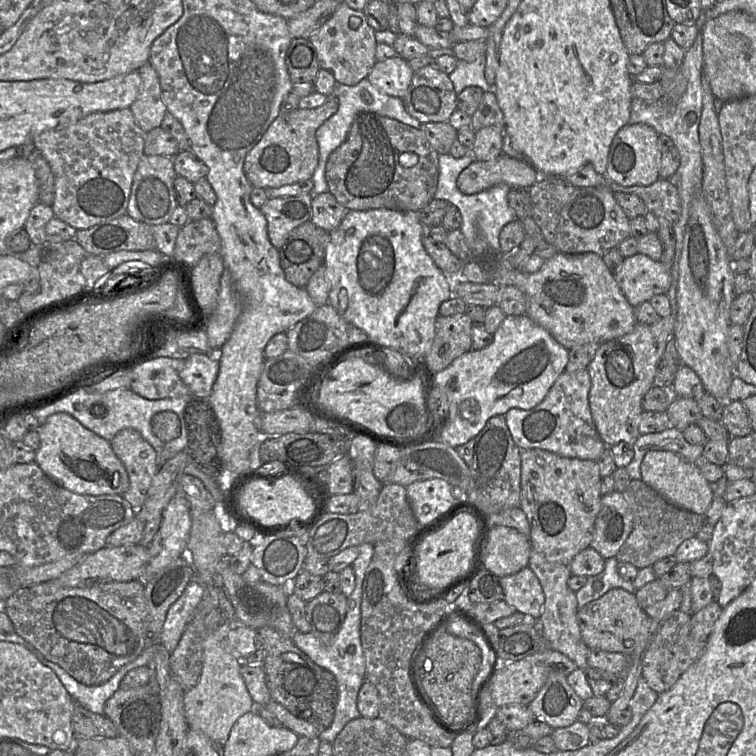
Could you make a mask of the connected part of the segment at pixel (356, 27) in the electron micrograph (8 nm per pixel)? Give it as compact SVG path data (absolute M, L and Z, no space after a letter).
M344 2L309 36L309 40L316 49L319 67L330 71L340 84L348 86L358 84L367 78L377 61L374 29L368 24L362 11L351 9Z

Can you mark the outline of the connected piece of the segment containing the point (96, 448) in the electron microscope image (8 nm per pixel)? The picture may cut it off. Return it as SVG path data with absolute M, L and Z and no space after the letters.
M66 412L47 417L36 429L40 446L35 462L59 486L83 495L122 495L129 487L127 471L109 441L98 436Z

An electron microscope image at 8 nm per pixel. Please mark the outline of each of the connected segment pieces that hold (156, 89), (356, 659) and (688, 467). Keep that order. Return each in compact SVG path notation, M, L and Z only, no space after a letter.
M146 62L137 71L141 77L141 91L130 109L139 127L148 132L161 126L167 107L158 73L151 62Z
M363 543L359 546L359 555L352 564L355 573L355 588L348 597L344 622L331 642L322 643L312 631L309 633L297 631L292 637L293 642L300 650L317 665L330 671L337 680L339 696L333 722L329 728L319 733L321 741L328 741L331 744L349 721L361 716L357 707L357 698L361 686L366 681L365 657L361 643L361 601L365 572L373 554L373 544Z
M665 450L649 451L641 463L641 480L673 505L704 515L714 498L714 492L697 463L683 460L676 453Z

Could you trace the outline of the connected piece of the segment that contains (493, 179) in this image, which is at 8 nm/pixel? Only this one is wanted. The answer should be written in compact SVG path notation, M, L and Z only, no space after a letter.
M501 154L491 161L474 161L457 178L457 187L465 195L476 194L498 184L528 190L541 175L526 160Z

